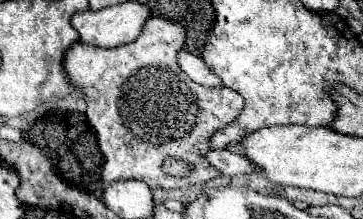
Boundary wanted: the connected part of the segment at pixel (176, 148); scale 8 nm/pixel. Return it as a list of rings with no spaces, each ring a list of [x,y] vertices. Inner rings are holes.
[[[152,16],[146,22],[144,32],[136,42],[118,46],[118,48],[94,48],[82,42],[76,42],[68,48],[64,56],[64,68],[70,80],[78,86],[78,90],[86,92],[86,104],[90,112],[90,124],[96,130],[98,146],[106,158],[102,166],[102,180],[130,180],[140,178],[150,188],[188,188],[200,182],[208,182],[212,178],[222,176],[212,164],[204,160],[204,154],[210,150],[210,136],[230,124],[244,108],[244,100],[234,90],[212,90],[202,88],[192,82],[178,66],[178,52],[186,48],[186,30],[164,16]],[[164,158],[180,158],[194,166],[194,172],[188,178],[172,178],[162,172]]]

